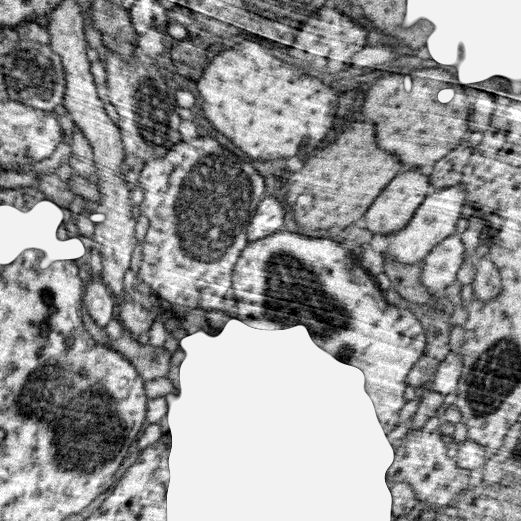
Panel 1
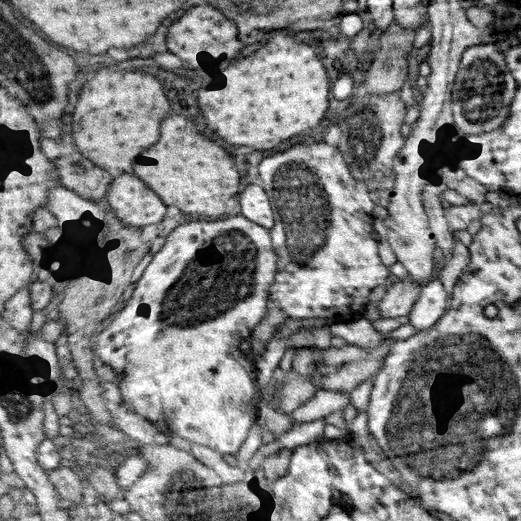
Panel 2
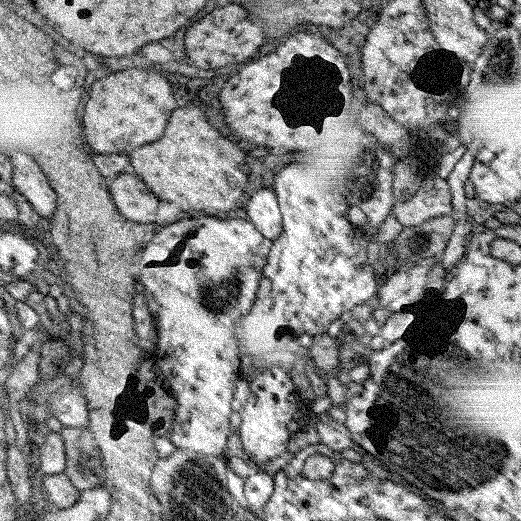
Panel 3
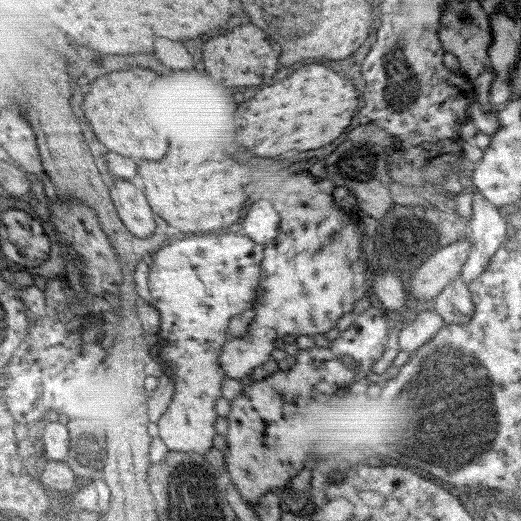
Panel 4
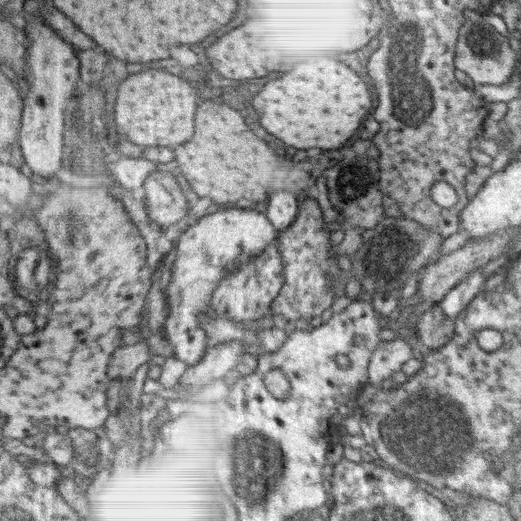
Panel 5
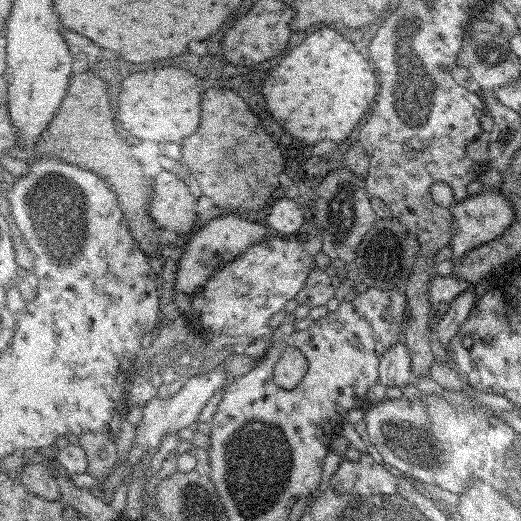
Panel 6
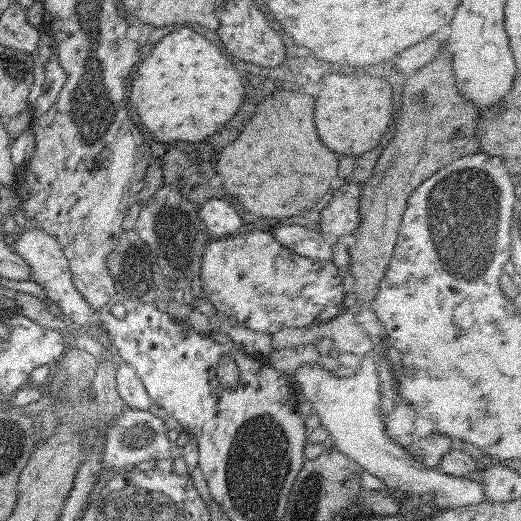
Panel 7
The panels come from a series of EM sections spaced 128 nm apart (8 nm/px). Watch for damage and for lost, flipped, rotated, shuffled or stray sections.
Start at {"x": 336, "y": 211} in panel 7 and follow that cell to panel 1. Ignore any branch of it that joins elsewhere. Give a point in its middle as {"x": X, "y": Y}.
{"x": 398, "y": 200}

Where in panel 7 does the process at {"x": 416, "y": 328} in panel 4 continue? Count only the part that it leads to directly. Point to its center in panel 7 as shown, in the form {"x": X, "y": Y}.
{"x": 128, "y": 387}

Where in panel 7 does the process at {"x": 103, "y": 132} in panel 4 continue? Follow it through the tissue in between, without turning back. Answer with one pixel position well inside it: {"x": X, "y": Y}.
{"x": 351, "y": 113}

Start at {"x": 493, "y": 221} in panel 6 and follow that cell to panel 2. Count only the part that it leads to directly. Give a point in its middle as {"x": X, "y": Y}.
{"x": 509, "y": 160}

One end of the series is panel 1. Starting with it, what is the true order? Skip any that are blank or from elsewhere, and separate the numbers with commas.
1, 2, 3, 4, 5, 6, 7

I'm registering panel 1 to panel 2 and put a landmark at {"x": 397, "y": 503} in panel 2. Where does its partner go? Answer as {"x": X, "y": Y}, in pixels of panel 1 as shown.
{"x": 115, "y": 502}

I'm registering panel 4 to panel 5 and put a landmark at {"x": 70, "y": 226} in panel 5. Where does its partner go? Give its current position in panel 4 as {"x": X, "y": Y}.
{"x": 53, "y": 201}

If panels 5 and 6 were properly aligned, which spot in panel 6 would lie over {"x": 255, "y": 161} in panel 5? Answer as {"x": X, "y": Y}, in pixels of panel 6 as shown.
{"x": 251, "y": 159}

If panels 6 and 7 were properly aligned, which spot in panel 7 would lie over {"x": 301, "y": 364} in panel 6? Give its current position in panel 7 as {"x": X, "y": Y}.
{"x": 220, "y": 375}

